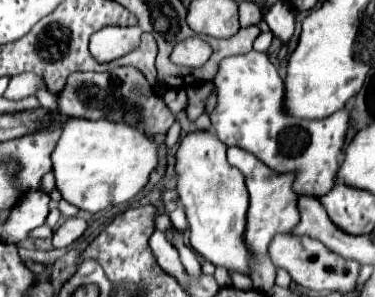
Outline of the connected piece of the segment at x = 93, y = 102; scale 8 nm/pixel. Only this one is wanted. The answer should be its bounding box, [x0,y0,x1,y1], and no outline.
[59,67,175,135]

